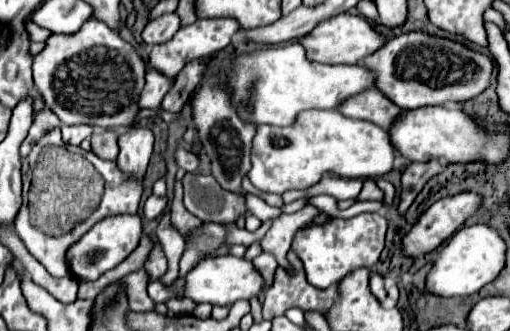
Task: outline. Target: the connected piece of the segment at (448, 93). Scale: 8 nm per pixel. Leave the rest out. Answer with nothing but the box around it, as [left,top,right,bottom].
[362,32,494,110]

